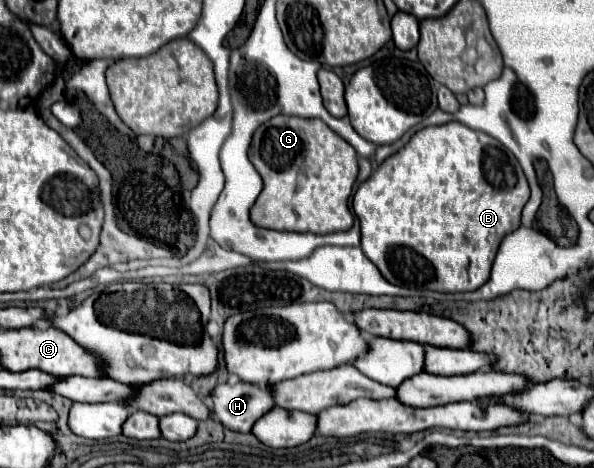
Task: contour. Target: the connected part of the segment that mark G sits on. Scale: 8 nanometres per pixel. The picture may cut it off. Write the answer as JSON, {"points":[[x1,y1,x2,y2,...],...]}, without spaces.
{"points":[[275,116,263,126,257,128,249,160,255,170,261,174,265,188,259,194,255,206,251,208,251,220,255,226,271,230,289,230,289,232,313,232,313,234,331,234,339,230,349,230,355,222,349,210,349,196,359,174,357,152,347,144,339,134,335,134,323,120,317,118,297,118,297,116]]}

